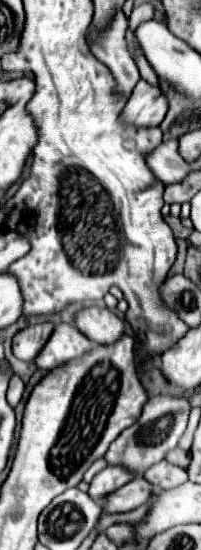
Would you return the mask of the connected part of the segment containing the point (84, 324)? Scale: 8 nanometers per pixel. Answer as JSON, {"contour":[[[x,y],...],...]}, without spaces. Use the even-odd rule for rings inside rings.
{"contour":[[[90,307],[76,315],[76,327],[96,345],[112,345],[124,335],[124,321],[110,309]]]}

